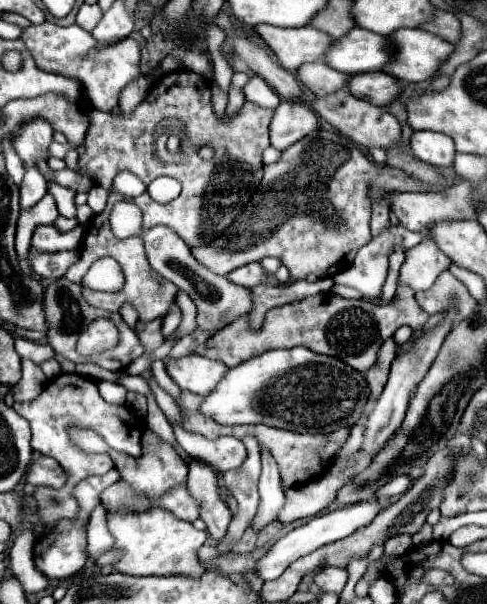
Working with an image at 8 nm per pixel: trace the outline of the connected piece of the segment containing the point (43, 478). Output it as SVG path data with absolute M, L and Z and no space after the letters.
M37 456L27 470L27 484L33 486L51 486L51 488L61 488L67 480L67 474L61 470L61 466L49 458L49 456Z

